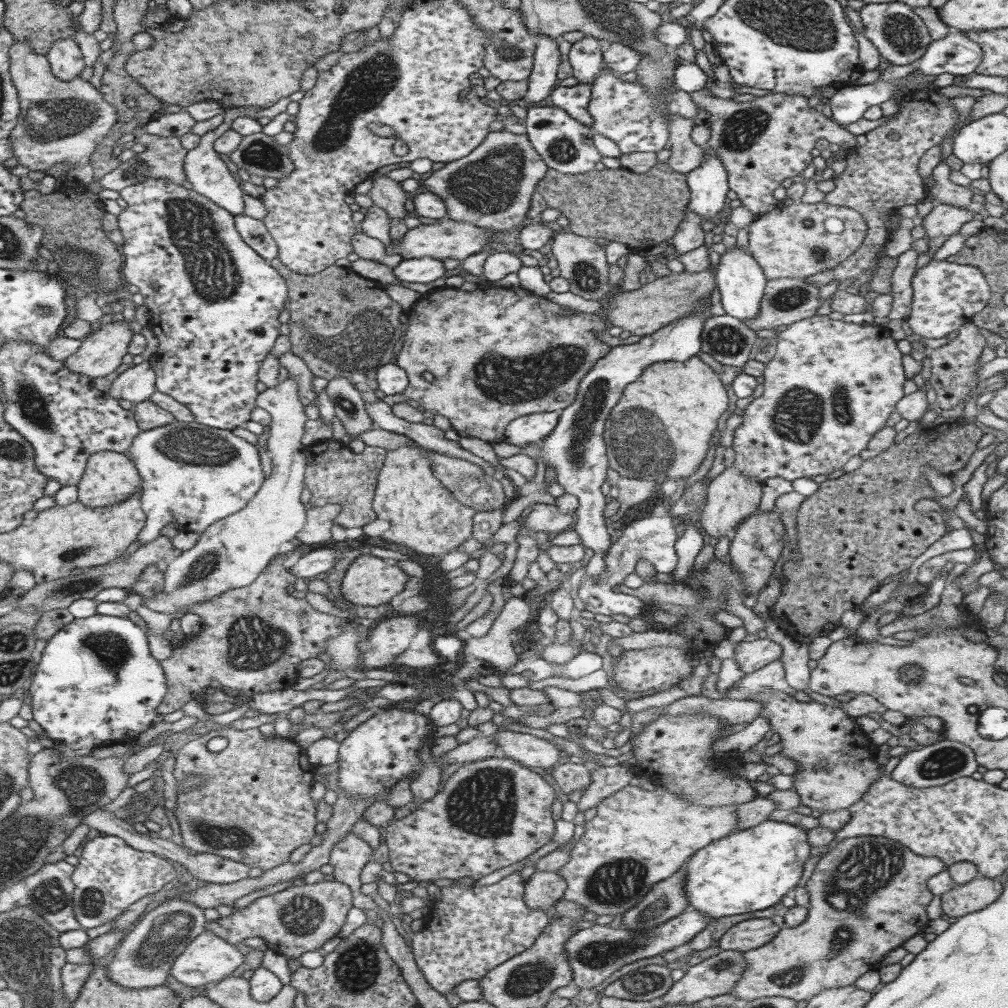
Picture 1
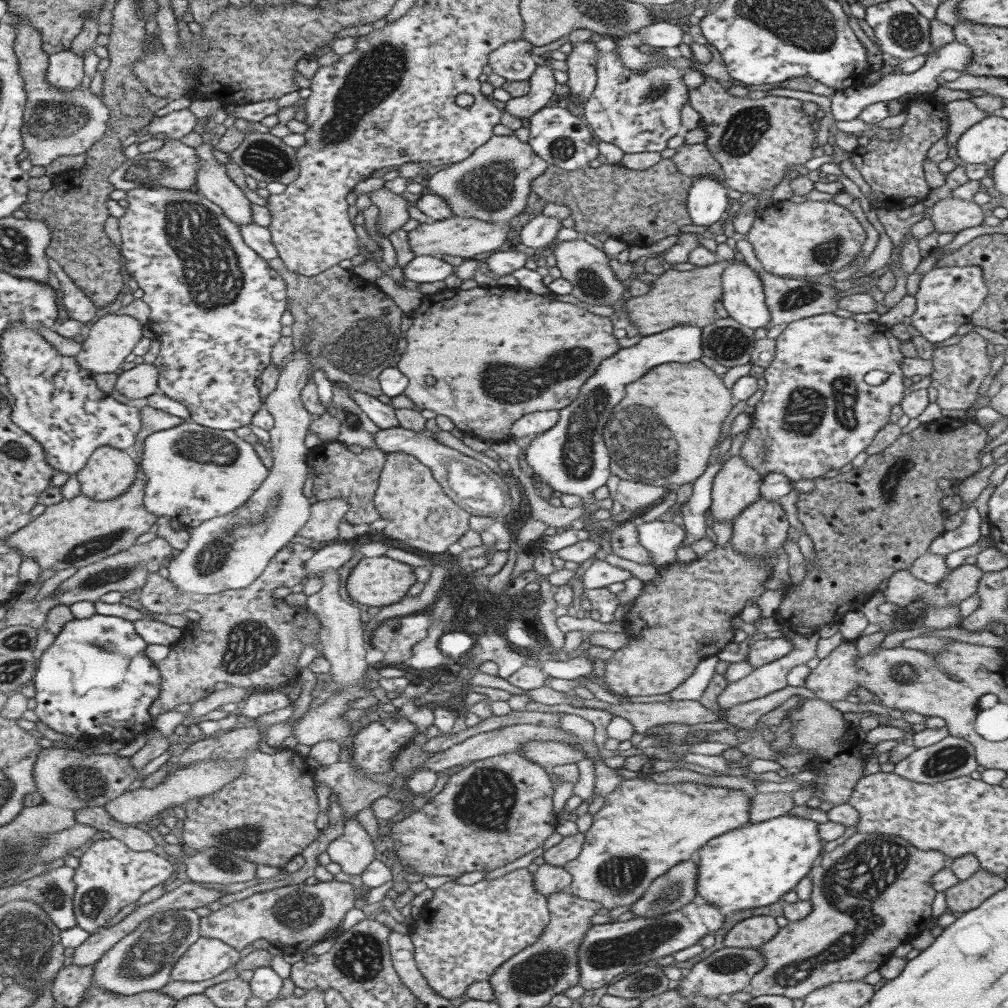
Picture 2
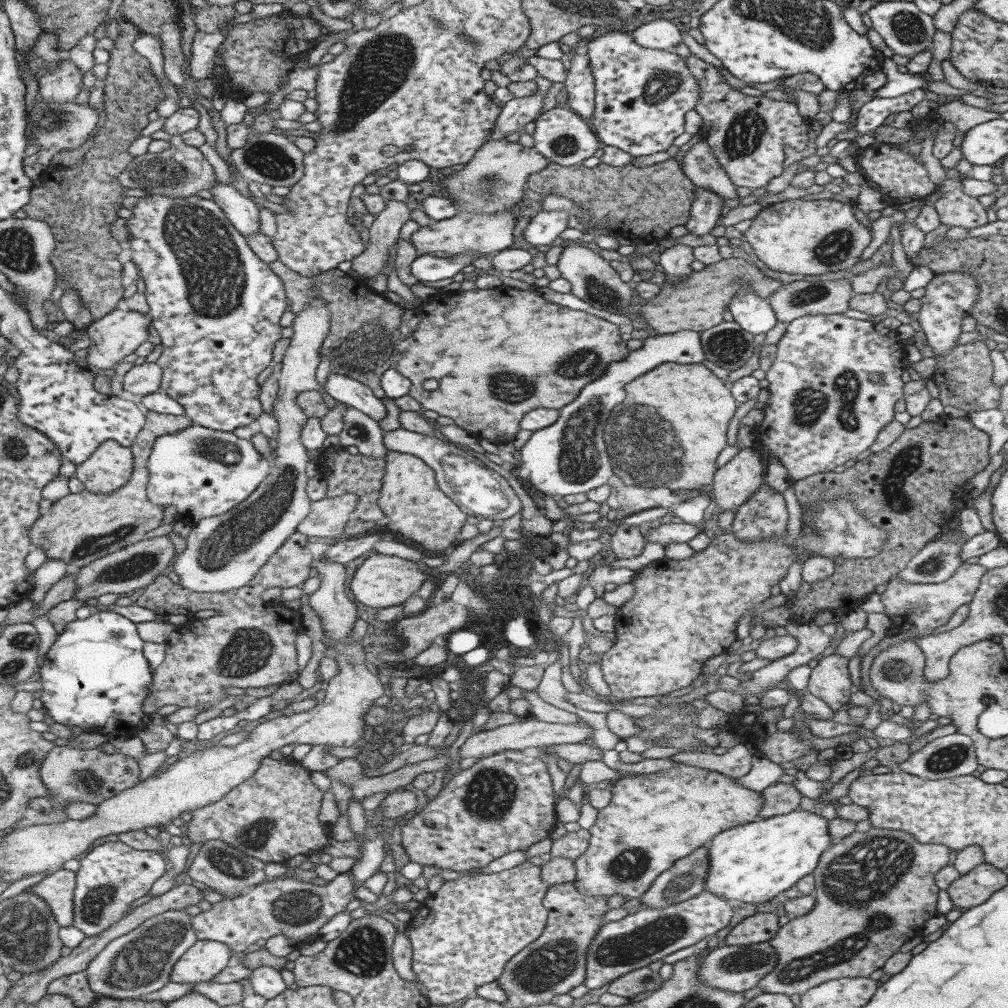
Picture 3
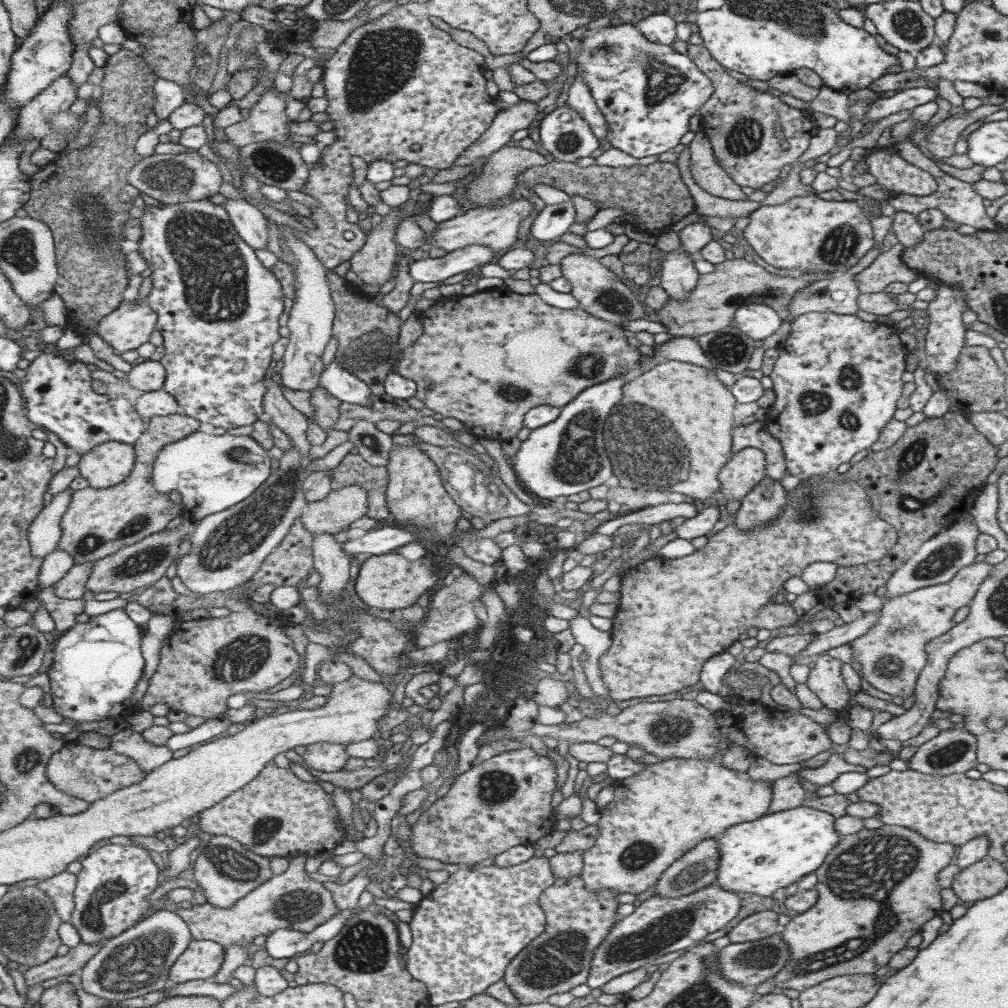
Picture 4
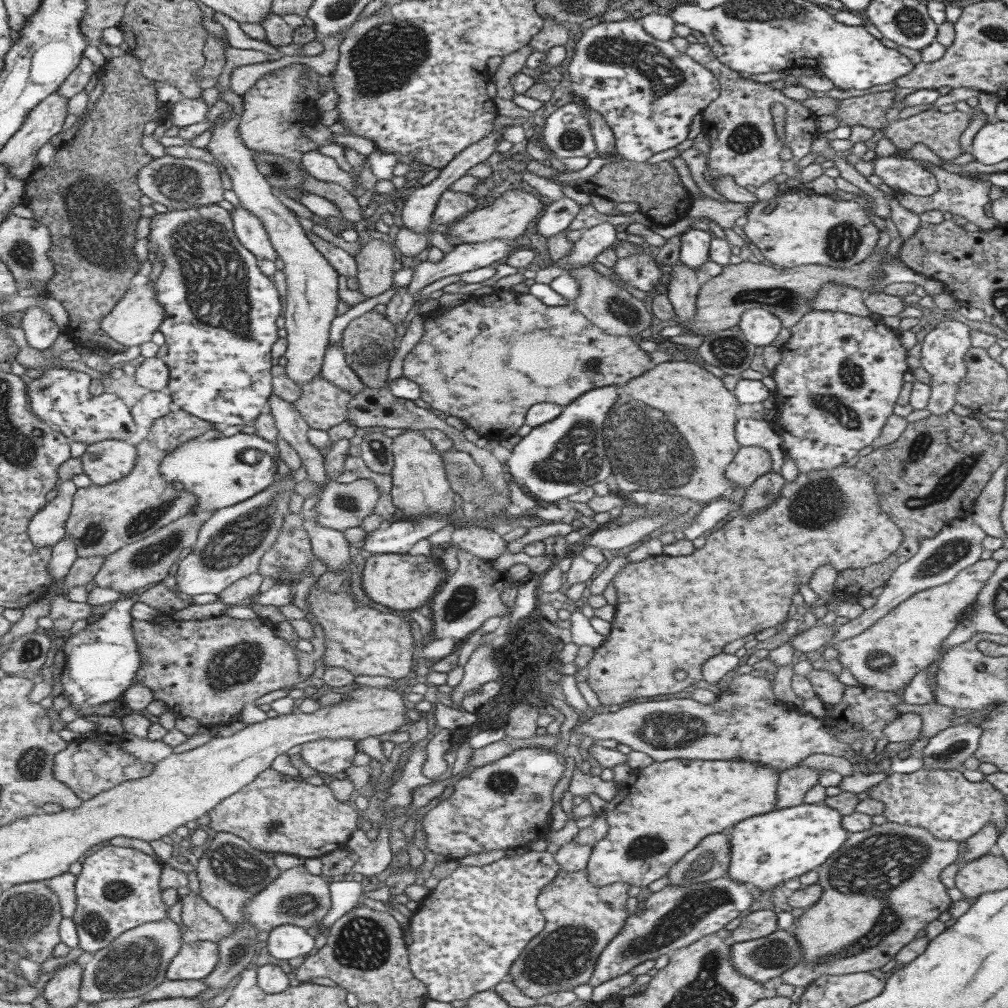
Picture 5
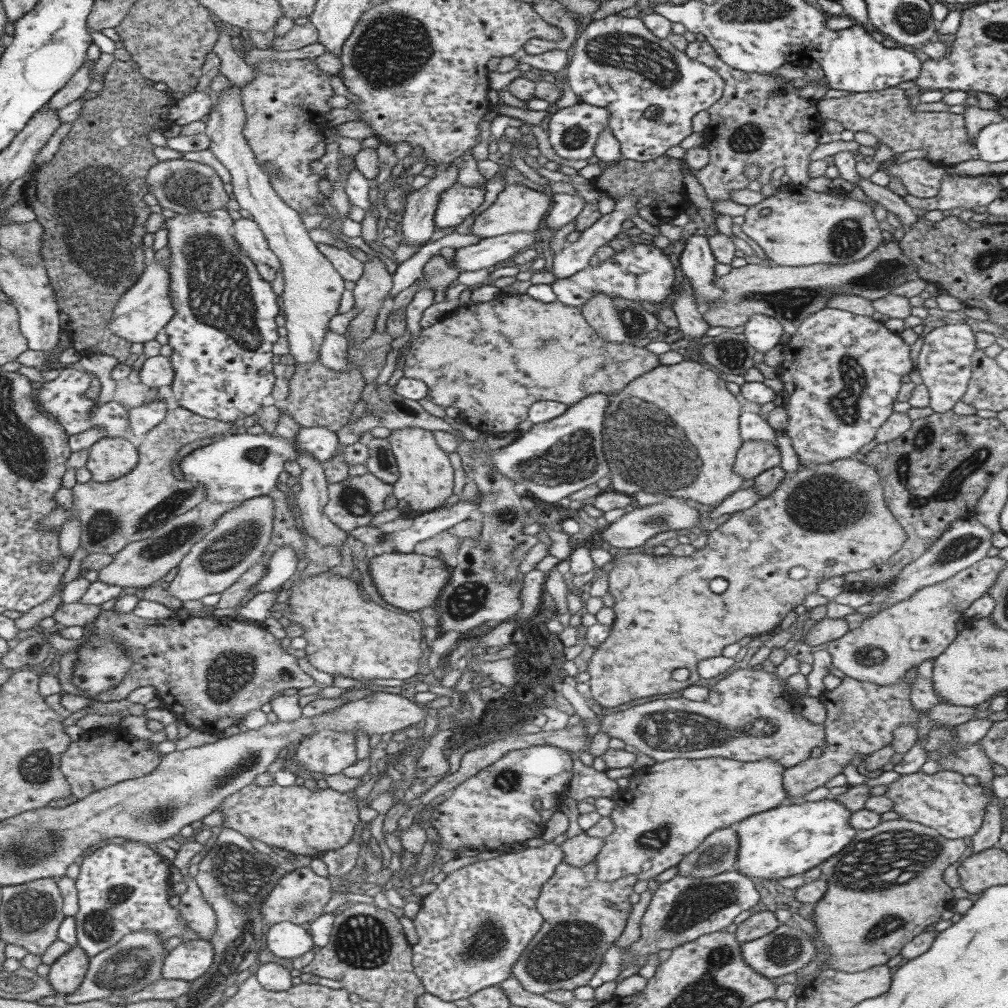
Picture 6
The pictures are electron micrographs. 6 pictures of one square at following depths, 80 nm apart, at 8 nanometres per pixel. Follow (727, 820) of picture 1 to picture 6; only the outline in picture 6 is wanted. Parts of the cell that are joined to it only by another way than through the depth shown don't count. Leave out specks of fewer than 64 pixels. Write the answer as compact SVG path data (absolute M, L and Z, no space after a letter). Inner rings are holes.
M700 758L700 759L669 759L665 762L655 762L651 766L641 767L634 770L628 777L628 788L618 789L611 797L614 800L613 809L608 817L612 820L613 830L603 839L603 844L599 849L592 862L596 866L596 879L601 882L609 880L617 880L622 876L634 874L636 880L647 880L648 882L655 879L663 870L675 866L686 854L695 850L699 843L714 830L732 826L736 822L743 820L745 817L771 810L774 806L777 807L784 803L786 792L782 787L782 772L785 770L780 764L777 764L772 758L763 758L757 762L741 762L731 758Z

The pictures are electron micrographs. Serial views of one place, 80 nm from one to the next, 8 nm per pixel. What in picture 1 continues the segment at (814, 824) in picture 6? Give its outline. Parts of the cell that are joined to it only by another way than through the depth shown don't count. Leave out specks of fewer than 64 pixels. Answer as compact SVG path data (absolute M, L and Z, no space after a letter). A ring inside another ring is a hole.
M765 820L746 828L733 831L727 836L713 841L711 844L696 850L683 864L683 891L691 909L715 920L727 916L740 915L769 908L781 901L799 882L803 863L807 860L810 844L806 841L806 830L802 826Z

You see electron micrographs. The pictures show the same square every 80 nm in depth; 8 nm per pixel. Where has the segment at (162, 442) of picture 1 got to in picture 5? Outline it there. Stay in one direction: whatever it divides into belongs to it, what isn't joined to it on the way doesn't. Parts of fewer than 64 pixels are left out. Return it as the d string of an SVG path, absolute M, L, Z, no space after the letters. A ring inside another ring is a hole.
M238 433L229 438L217 438L211 440L208 436L189 440L178 445L175 450L161 462L161 479L171 485L181 484L181 488L191 495L195 495L196 506L201 510L219 510L237 504L242 500L250 498L255 494L263 493L265 488L273 482L273 475L276 472L277 448L274 442L265 442L254 434Z

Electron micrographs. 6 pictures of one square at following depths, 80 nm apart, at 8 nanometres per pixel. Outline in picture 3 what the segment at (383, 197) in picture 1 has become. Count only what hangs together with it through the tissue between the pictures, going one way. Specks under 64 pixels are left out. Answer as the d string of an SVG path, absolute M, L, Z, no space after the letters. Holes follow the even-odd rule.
M385 199L384 202L385 208L373 216L374 221L363 232L363 252L350 260L351 270L360 277L363 276L363 279L373 278L381 272L381 268L389 260L403 223L410 219L409 208L403 201Z

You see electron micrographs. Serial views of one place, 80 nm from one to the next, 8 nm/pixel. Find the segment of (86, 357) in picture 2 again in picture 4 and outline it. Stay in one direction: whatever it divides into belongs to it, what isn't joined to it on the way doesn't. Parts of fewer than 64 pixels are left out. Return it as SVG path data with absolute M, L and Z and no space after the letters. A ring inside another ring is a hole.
M145 300L122 303L117 310L101 319L97 334L120 355L137 350L147 342L156 320L156 311Z

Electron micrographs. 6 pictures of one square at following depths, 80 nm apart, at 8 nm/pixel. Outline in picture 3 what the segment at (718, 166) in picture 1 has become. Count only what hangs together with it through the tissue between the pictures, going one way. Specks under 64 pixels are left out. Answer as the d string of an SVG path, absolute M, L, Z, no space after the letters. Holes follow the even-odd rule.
M694 187L693 194L689 219L684 226L688 233L701 236L716 225L716 222L723 215L721 204L726 203L726 201L717 193L701 187Z

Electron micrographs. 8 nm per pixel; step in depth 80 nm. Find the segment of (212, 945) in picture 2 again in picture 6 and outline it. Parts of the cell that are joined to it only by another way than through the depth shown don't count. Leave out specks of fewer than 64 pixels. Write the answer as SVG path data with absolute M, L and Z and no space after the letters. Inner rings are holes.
M202 939L183 941L164 956L161 978L191 982L201 977L213 963L211 947Z

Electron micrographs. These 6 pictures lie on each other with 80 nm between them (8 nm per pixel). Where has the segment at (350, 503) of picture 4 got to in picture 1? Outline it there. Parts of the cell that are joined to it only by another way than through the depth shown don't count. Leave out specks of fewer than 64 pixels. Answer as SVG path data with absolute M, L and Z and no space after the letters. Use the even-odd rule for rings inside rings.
M324 504L306 510L302 530L296 534L297 540L304 544L319 544L331 540L329 528L339 516L336 504Z

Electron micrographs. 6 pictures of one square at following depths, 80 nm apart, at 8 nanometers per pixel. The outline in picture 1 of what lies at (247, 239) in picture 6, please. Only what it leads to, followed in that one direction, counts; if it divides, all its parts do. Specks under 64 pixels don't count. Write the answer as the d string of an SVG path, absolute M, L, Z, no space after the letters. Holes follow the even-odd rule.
M239 106L233 107L233 110L224 111L224 119L212 131L207 131L203 138L200 139L199 144L184 156L182 169L184 172L184 178L187 178L192 183L198 185L199 190L205 198L217 204L223 210L227 210L231 216L243 216L243 191L239 188L237 182L231 176L231 173L227 169L225 162L219 158L219 153L215 152L212 147L212 142L226 130L229 130L229 125L234 118L239 116L247 116L247 112L259 112L263 108L257 108L256 106Z

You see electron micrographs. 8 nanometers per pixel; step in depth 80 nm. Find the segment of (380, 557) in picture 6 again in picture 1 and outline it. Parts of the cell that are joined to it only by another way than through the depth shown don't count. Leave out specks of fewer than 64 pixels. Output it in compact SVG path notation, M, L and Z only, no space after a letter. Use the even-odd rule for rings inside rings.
M360 555L346 569L340 593L351 604L379 606L399 594L408 577L393 561Z

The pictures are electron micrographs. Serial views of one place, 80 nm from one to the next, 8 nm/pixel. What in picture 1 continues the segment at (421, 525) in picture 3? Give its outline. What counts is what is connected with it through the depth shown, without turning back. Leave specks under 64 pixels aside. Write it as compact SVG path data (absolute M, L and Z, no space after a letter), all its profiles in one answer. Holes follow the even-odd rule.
M399 446L395 450L386 451L380 461L381 468L376 477L376 488L372 500L372 509L379 520L387 520L389 528L381 535L385 542L409 548L411 552L421 556L441 557L451 553L455 547L463 544L472 536L472 515L476 510L459 503L451 492L433 477L429 460L421 454L419 448Z

